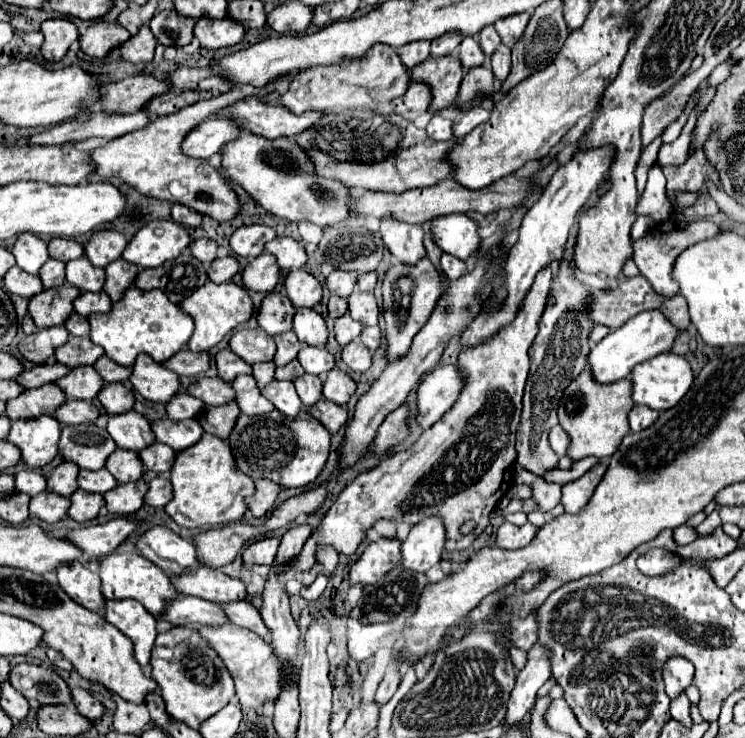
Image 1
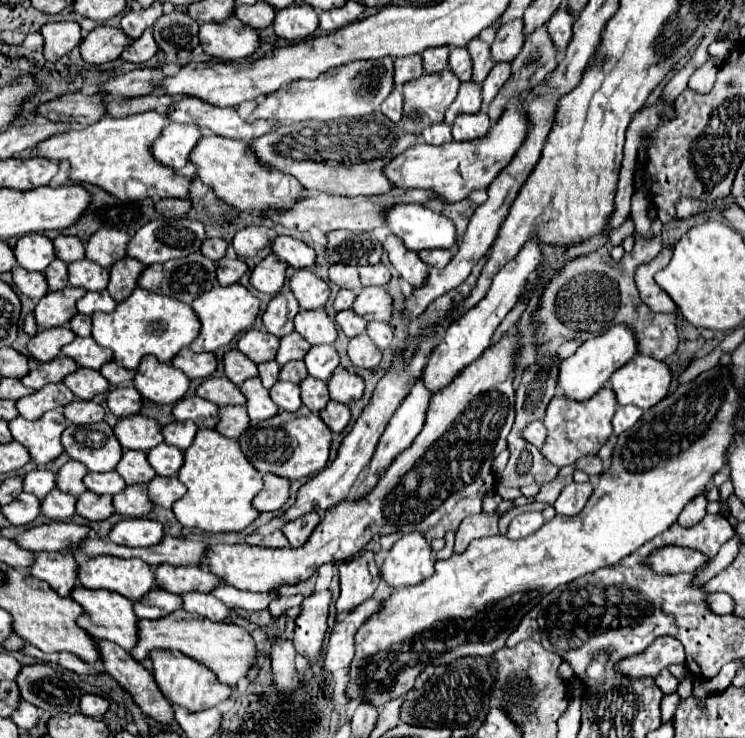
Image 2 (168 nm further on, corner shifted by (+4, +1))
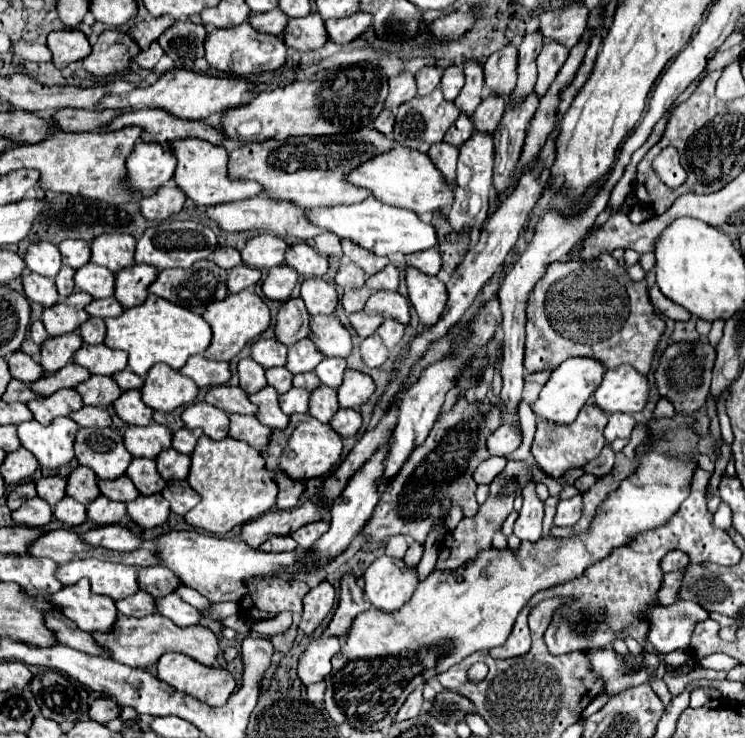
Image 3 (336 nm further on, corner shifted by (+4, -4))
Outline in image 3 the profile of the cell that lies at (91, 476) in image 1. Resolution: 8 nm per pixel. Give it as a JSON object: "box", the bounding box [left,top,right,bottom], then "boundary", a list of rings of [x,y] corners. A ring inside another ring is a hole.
{"box":[99,475,139,501],"boundary":[[[123,475],[115,481],[99,479],[99,489],[101,489],[101,495],[109,497],[111,501],[133,501],[135,497],[139,497],[139,491],[135,489],[133,481],[127,475]]]}

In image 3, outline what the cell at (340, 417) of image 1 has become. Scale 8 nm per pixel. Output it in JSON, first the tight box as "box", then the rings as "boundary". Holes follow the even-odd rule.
{"box":[331,409,363,437],"boundary":[[[339,409],[335,417],[331,419],[331,427],[341,435],[341,437],[353,437],[363,425],[363,417],[357,409]]]}

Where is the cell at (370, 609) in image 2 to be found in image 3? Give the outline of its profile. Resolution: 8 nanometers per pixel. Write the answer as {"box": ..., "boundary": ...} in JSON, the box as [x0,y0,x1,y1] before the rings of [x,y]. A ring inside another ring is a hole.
{"box":[297,635,343,685],"boundary":[[[321,635],[317,639],[313,639],[299,661],[297,673],[303,685],[311,685],[321,681],[329,671],[331,671],[331,657],[335,653],[339,653],[343,639],[331,639],[331,635]]]}

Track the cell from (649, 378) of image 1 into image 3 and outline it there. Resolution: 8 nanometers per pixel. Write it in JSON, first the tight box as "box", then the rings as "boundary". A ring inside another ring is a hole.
{"box":[593,365,647,413],"boundary":[[[631,365],[607,369],[601,385],[593,393],[593,401],[605,413],[637,413],[647,403],[647,377],[639,375]]]}

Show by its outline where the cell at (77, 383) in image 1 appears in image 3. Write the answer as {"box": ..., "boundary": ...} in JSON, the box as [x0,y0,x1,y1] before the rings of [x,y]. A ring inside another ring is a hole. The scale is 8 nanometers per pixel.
{"box":[75,375,123,407],"boundary":[[[91,375],[91,379],[87,383],[75,387],[75,389],[83,397],[85,405],[97,405],[97,407],[111,405],[123,393],[123,389],[115,383],[115,379],[105,377],[105,375]]]}

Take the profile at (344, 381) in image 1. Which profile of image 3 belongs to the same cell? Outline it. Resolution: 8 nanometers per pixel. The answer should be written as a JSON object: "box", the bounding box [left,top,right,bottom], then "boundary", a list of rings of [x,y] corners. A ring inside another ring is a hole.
{"box":[339,369,375,409],"boundary":[[[347,369],[343,385],[339,387],[339,405],[355,409],[367,403],[373,393],[375,393],[375,383],[367,373]]]}

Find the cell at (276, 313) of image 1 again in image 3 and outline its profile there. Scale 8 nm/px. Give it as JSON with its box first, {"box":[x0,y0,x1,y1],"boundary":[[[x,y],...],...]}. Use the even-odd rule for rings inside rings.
{"box":[275,299,309,347],"boundary":[[[289,299],[281,305],[277,313],[275,335],[287,347],[309,335],[309,313],[303,299]]]}

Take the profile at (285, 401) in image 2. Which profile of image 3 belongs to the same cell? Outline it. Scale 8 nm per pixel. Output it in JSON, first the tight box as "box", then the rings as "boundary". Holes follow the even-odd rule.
{"box":[279,387,311,415],"boundary":[[[293,387],[291,391],[287,391],[285,395],[279,397],[281,409],[283,409],[287,415],[307,413],[307,411],[309,411],[309,395],[311,395],[311,391],[295,389],[295,387]]]}

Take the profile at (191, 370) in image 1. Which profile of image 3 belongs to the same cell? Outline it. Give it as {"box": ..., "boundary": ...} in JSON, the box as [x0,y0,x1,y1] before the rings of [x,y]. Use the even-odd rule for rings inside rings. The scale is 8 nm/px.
{"box":[181,355,231,387],"boundary":[[[193,355],[187,365],[181,369],[183,375],[191,377],[199,387],[215,387],[225,385],[231,379],[229,363],[207,361],[203,355]]]}

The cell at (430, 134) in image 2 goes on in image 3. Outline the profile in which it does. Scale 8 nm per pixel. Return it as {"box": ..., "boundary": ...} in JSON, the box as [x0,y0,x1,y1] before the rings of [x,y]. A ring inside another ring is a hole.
{"box":[429,143,459,185],"boundary":[[[439,143],[439,145],[431,147],[431,151],[429,151],[429,159],[437,167],[437,171],[443,175],[447,185],[455,185],[457,157],[459,157],[459,149],[451,147],[449,143]]]}

